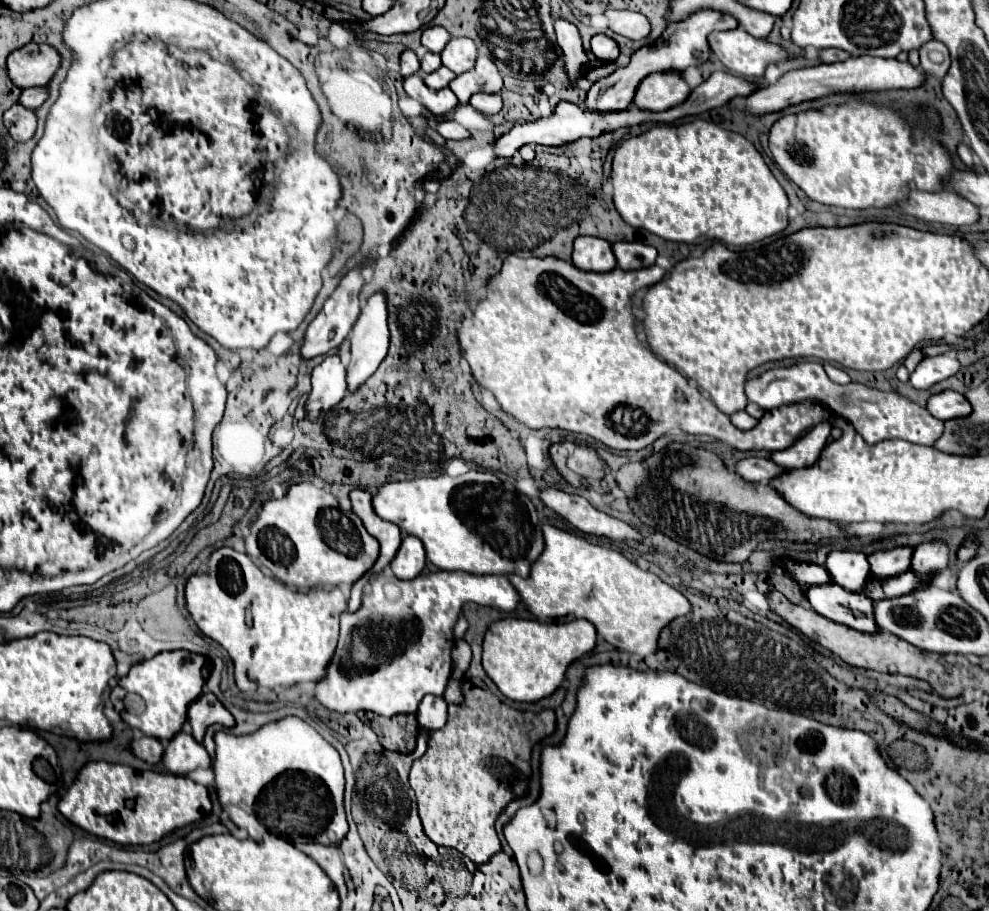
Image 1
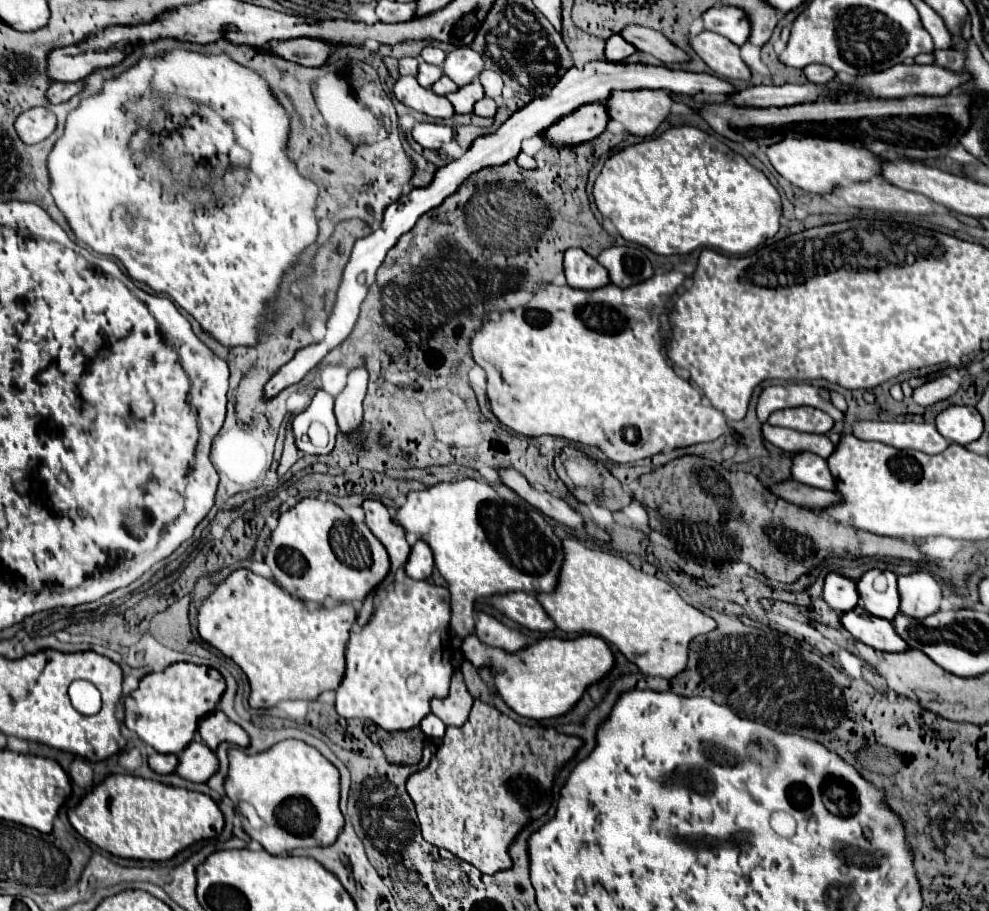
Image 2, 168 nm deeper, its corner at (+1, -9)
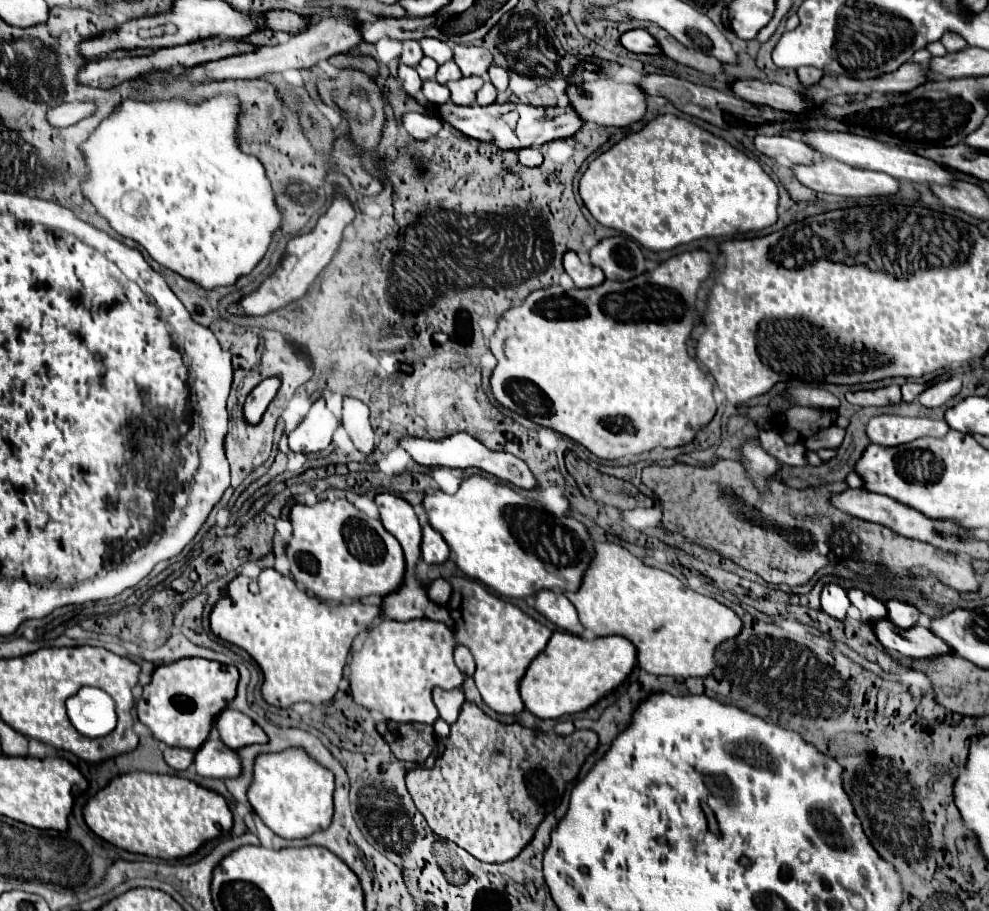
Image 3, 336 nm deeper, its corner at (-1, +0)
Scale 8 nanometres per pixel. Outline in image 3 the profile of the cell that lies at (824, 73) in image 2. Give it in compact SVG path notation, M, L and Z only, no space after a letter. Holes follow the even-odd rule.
M802 67L798 69L798 77L800 77L802 87L810 87L822 79L822 73L820 69L814 69L814 67Z

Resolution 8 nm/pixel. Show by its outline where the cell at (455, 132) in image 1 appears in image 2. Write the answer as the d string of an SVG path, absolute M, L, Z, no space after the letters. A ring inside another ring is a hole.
M420 122L412 128L412 138L422 146L430 150L440 150L442 144L452 140L452 128L442 126L442 124L430 124L430 122Z

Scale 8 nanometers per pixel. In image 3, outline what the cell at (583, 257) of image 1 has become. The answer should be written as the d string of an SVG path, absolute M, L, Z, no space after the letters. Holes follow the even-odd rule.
M568 251L566 255L564 255L564 269L566 269L566 273L572 277L572 281L574 281L574 285L576 287L596 287L596 285L600 285L602 281L604 281L604 273L602 273L602 269L598 269L598 267L594 267L594 265L590 265L590 263L582 263L580 261L580 257L574 253L574 251Z

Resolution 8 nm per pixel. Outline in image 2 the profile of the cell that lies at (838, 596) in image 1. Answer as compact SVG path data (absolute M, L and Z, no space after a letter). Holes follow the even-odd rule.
M856 606L848 614L844 614L840 620L854 638L858 638L860 642L876 650L882 650L882 652L906 652L908 650L908 644L896 634L892 622L884 618L872 618L872 614L862 610L862 606Z

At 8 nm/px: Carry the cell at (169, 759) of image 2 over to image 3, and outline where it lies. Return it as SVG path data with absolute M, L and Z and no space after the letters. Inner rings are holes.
M168 747L164 751L164 761L176 771L188 769L190 763L192 763L192 757L194 757L194 751L188 751L188 749L182 749L182 747Z

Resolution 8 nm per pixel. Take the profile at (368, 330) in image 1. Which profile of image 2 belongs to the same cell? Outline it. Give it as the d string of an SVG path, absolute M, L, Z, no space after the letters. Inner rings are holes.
M354 368L348 374L346 388L338 394L334 404L334 414L338 420L338 428L342 434L352 436L362 426L362 400L366 396L368 372L366 368Z

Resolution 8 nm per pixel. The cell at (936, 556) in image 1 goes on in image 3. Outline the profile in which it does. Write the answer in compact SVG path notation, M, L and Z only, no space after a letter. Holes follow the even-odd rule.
M888 599L886 603L888 607L888 617L894 625L902 627L902 629L908 629L908 627L914 627L918 617L920 617L920 609L910 603L910 601L904 601L904 599Z

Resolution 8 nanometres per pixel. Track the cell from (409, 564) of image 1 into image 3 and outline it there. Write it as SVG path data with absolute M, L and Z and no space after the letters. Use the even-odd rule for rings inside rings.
M430 525L422 529L422 559L426 563L444 563L450 555L450 549L440 533L436 533Z

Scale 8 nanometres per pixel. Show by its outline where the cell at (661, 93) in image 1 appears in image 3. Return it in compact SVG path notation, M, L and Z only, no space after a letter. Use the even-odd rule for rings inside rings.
M598 77L594 81L584 81L566 89L570 103L580 113L584 121L594 121L600 125L614 125L614 127L628 127L646 115L646 93L638 89L634 83L618 83L608 77Z

